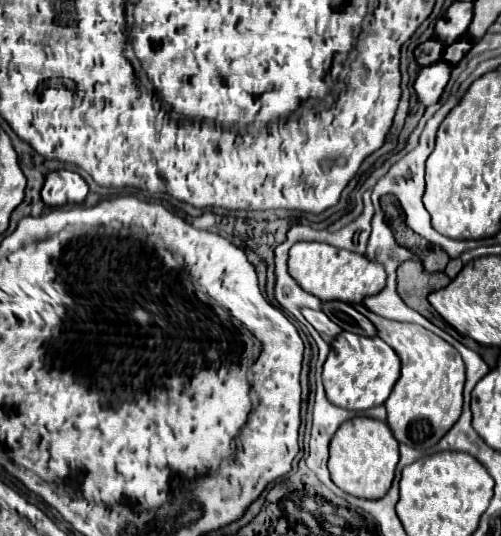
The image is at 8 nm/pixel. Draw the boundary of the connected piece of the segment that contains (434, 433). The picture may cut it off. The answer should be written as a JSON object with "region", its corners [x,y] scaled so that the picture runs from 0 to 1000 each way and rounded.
{"region":[[[731,578],[727,590],[750,608],[754,627],[774,638],[802,672],[802,698],[770,746],[774,795],[798,828],[854,840],[906,795],[922,765],[922,724],[926,724],[926,675],[918,660],[878,627],[854,619],[834,604],[782,601]]]}

